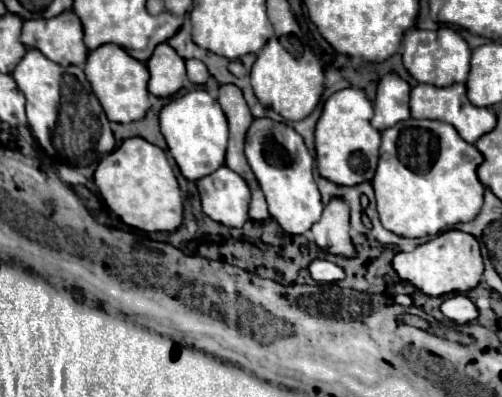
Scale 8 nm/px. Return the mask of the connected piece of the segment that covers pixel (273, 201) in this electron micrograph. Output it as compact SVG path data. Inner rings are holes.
M254 118L246 134L244 154L266 196L270 216L288 234L308 232L312 224L320 220L324 204L312 174L314 158L310 156L302 136L284 122L274 122L270 118Z

